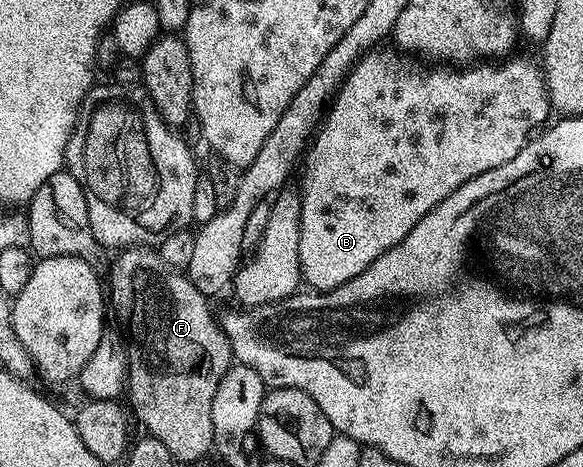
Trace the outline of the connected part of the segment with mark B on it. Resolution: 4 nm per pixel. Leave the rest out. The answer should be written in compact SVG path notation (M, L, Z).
M374 50L362 57L358 64L353 65L340 92L332 101L323 123L318 127L315 139L303 160L305 188L303 187L301 198L301 237L299 238L301 274L306 285L310 284L311 287L318 288L322 294L328 294L333 289L340 288L351 278L363 274L363 270L367 270L367 266L371 266L375 258L379 258L386 250L397 245L435 205L446 200L459 186L515 158L515 154L519 154L519 150L523 150L523 146L528 144L534 133L542 127L541 112L537 108L548 109L550 107L542 69L538 65L536 68L529 60L509 58L500 66L469 66L466 67L469 68L466 72L425 73L417 68L401 68L399 61L392 60L389 56L380 56L379 53L380 51Z

